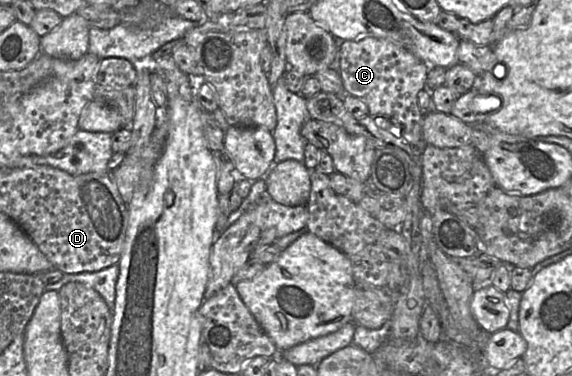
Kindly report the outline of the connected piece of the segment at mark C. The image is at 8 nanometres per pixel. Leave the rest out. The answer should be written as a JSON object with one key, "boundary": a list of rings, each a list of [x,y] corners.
{"boundary":[[[374,37],[340,41],[338,53],[345,93],[364,101],[369,115],[388,120],[399,129],[405,142],[420,151],[424,115],[418,105],[418,94],[426,88],[429,67],[398,44]]]}

